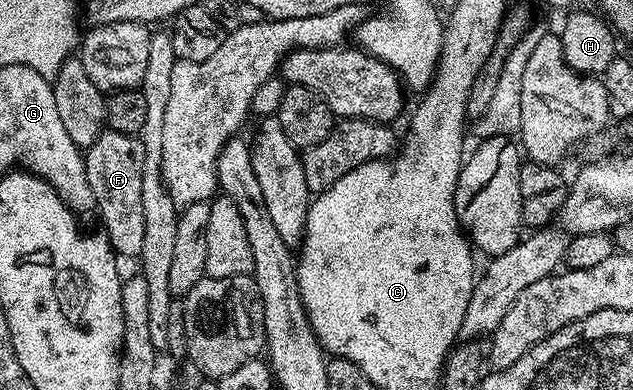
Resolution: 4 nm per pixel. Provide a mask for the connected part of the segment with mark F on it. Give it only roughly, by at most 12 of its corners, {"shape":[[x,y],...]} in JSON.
{"shape":[[107,129],[83,162],[120,258],[145,239],[138,136]]}

